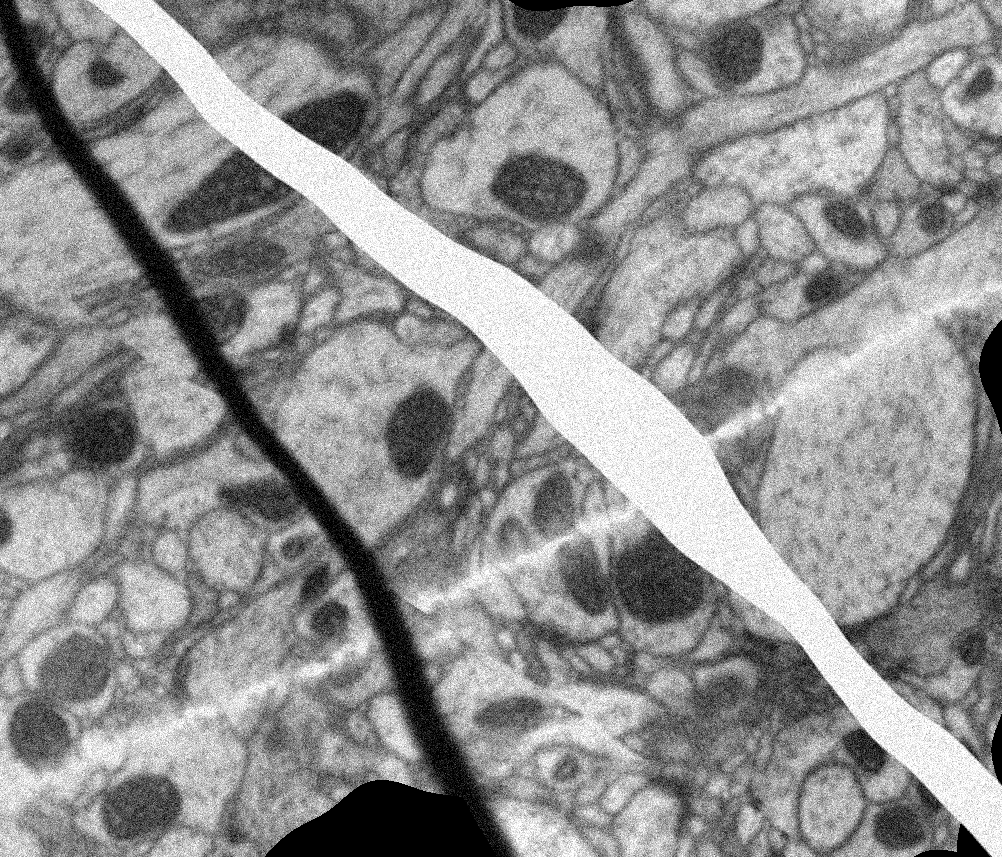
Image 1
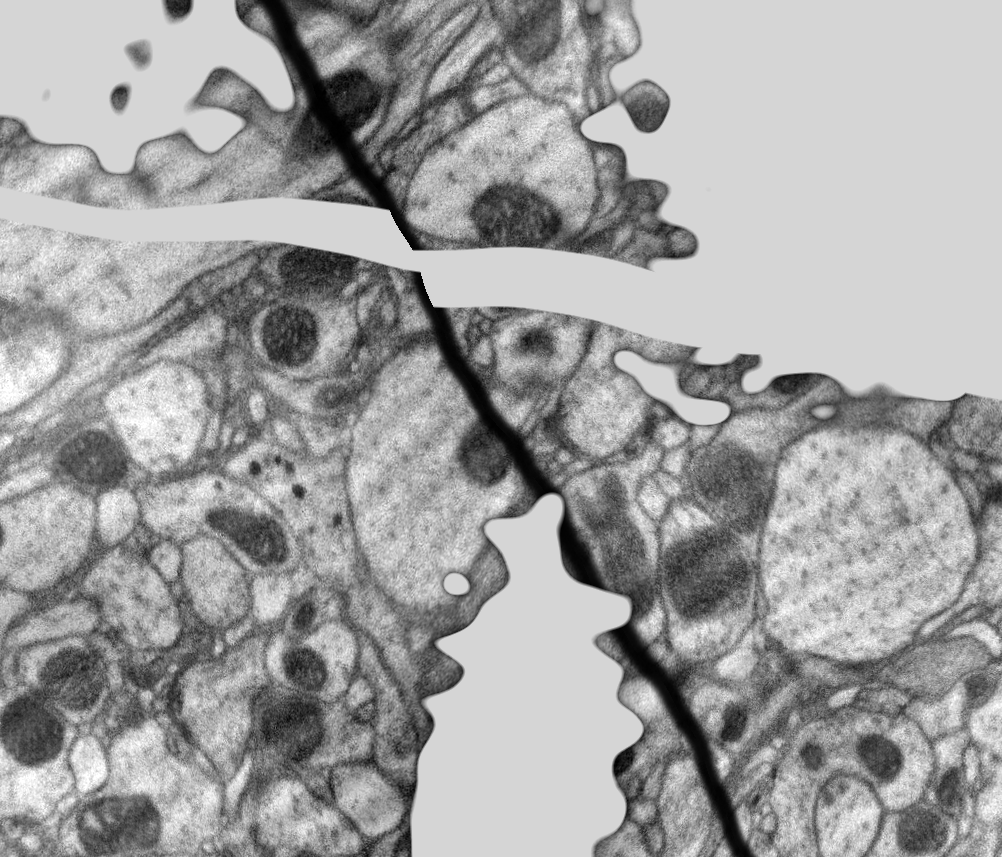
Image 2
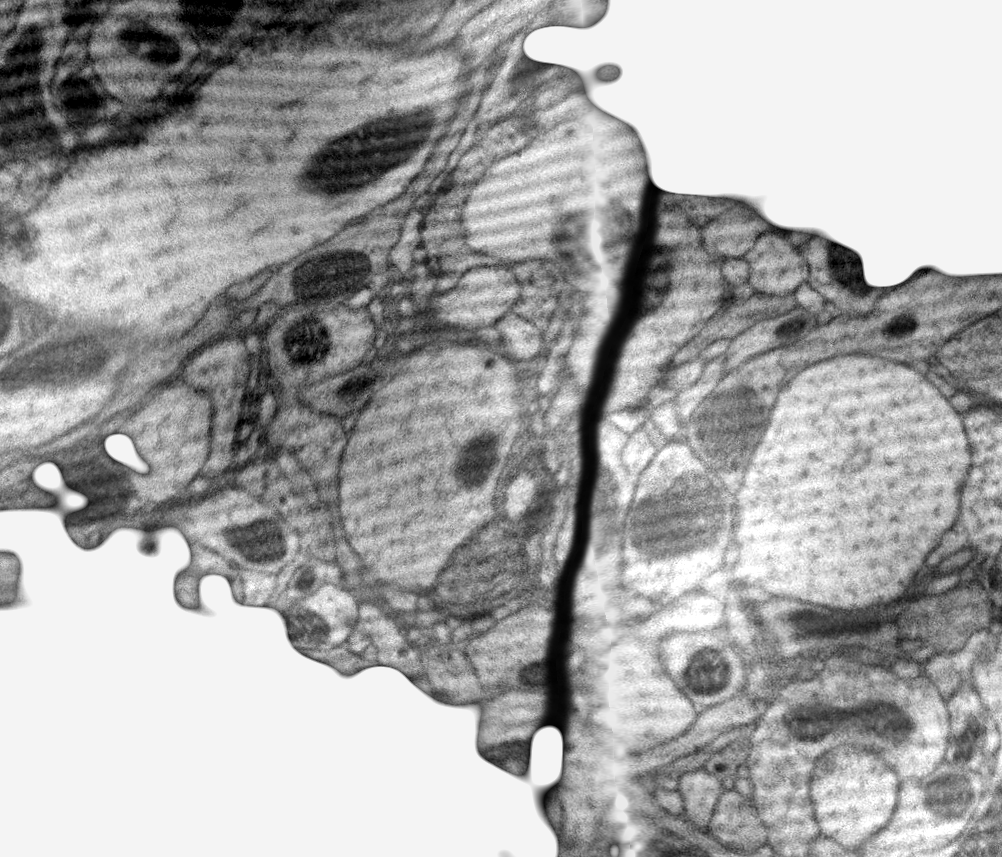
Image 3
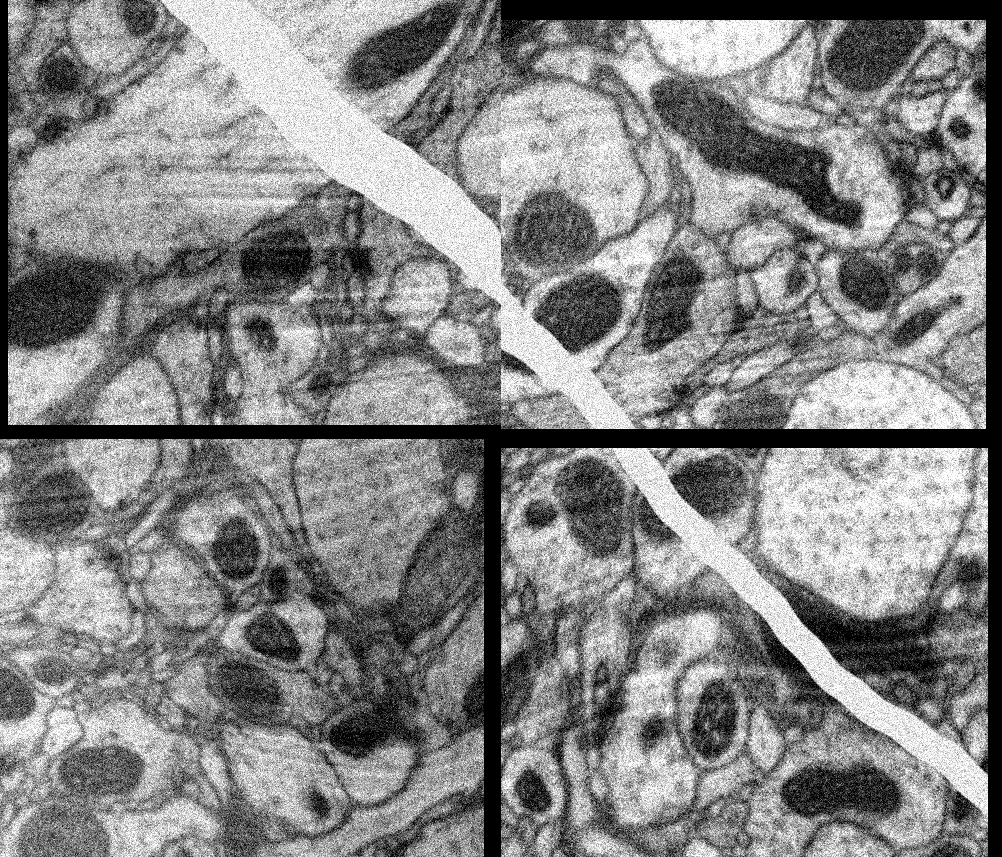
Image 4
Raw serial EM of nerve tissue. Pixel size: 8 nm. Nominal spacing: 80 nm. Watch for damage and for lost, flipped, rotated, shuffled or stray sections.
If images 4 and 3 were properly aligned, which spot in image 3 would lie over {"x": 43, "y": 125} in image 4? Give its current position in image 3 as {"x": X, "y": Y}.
{"x": 68, "y": 153}

